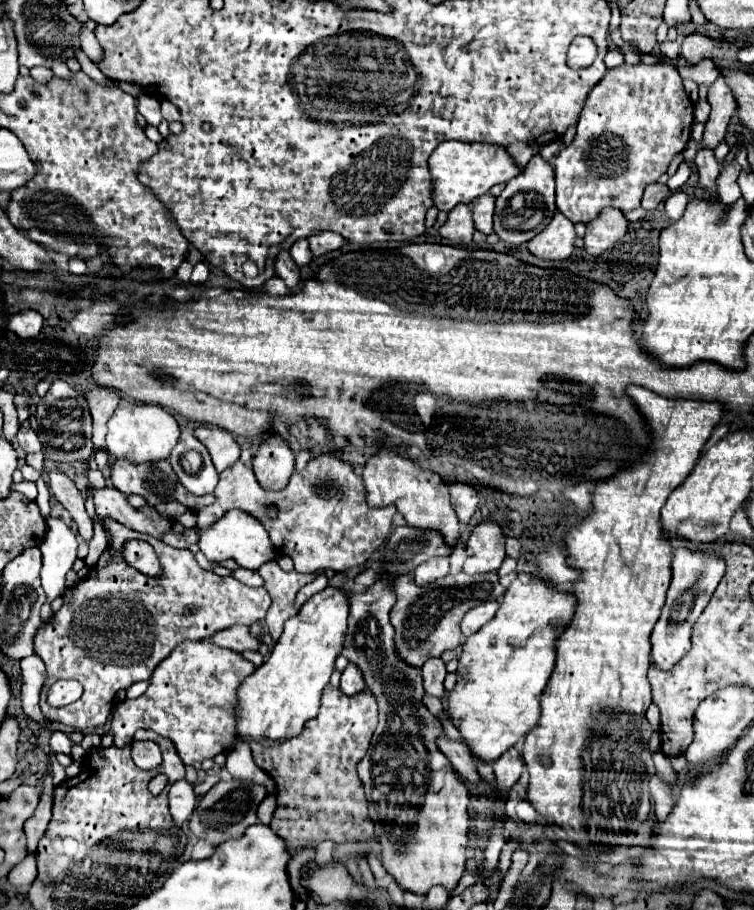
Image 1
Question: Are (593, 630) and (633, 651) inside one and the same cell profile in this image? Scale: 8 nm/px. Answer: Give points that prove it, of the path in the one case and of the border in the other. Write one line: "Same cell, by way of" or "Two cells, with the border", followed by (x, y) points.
Same cell, by way of (625, 640)

